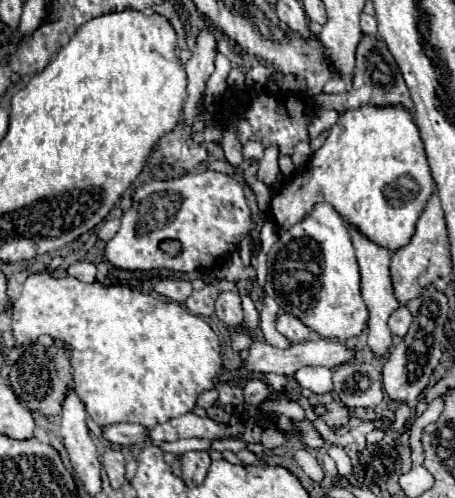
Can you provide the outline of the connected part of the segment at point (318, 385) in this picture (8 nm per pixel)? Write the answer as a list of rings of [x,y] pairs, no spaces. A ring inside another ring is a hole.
[[[304,366],[304,368],[296,370],[294,380],[298,382],[300,388],[308,388],[310,392],[316,392],[316,394],[324,394],[324,392],[330,392],[334,388],[330,368]]]

